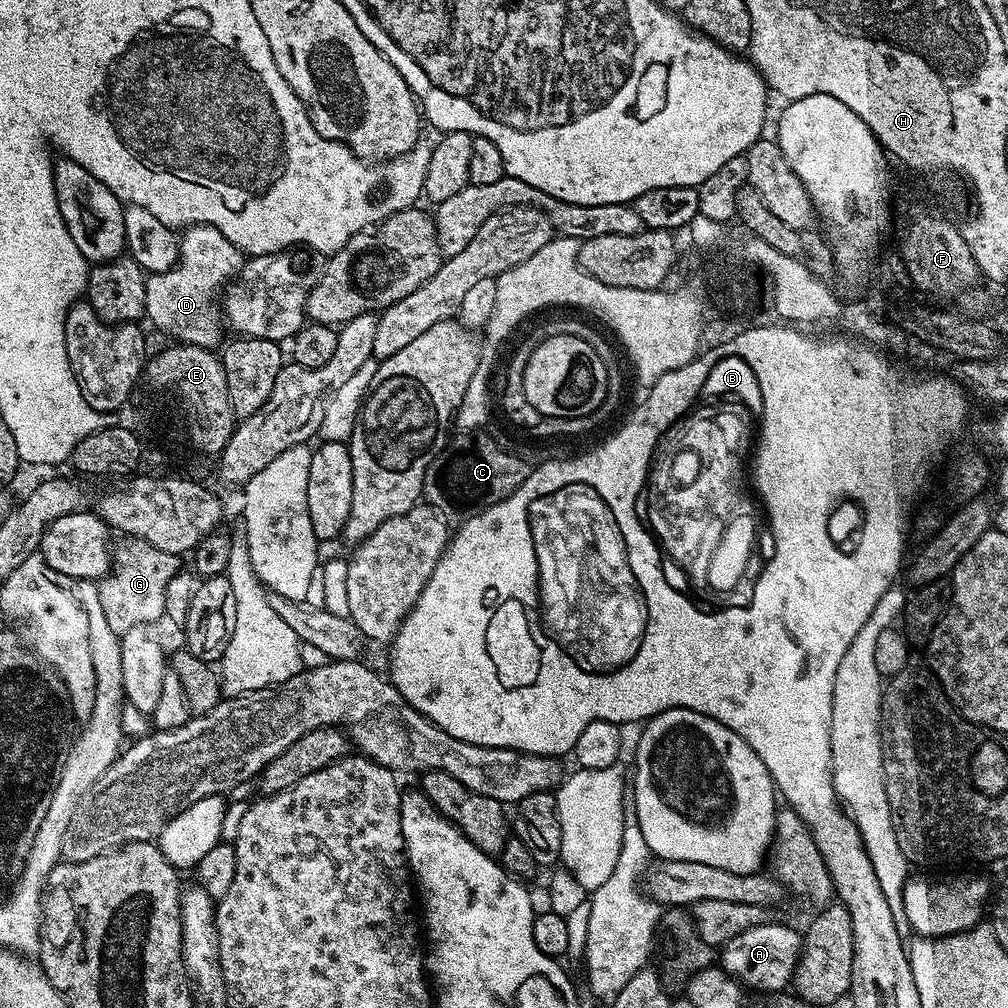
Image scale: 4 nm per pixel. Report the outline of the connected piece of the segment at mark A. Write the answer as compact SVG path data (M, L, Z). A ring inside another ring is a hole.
M765 922L756 924L750 930L738 934L738 938L730 938L718 952L718 964L726 974L730 974L745 989L757 988L767 994L780 994L784 988L793 983L796 967L800 961L802 936L798 931L787 928L784 924Z

